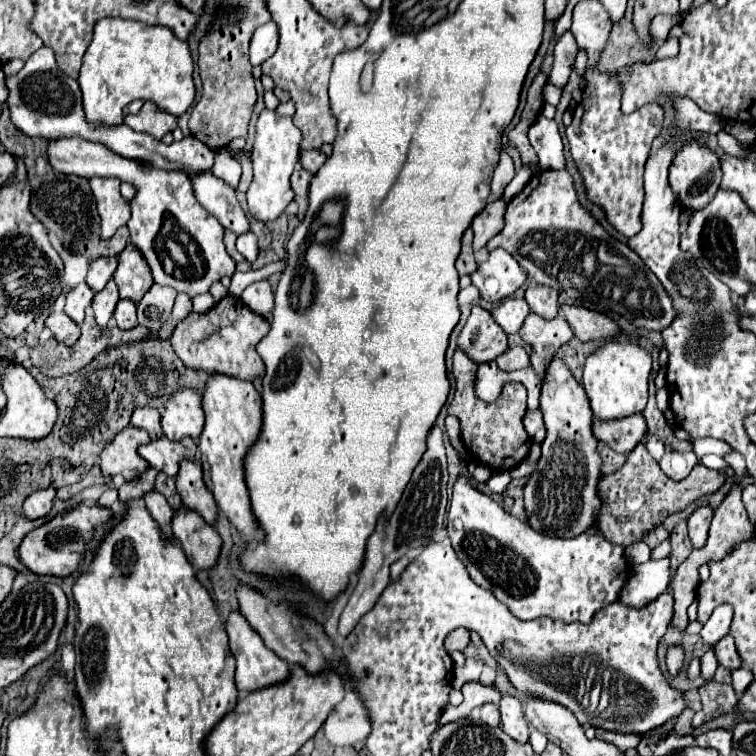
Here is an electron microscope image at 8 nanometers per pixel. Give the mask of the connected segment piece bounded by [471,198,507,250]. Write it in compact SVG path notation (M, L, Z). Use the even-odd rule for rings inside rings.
M499 198L493 204L487 204L471 222L471 228L475 232L473 238L473 250L481 250L489 238L493 238L503 228L503 214L505 214L505 202Z

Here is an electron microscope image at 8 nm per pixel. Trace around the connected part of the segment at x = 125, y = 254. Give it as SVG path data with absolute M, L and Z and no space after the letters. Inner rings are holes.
M129 244L119 254L119 268L113 274L113 280L119 286L119 296L135 302L139 302L143 294L153 286L149 264L133 244Z

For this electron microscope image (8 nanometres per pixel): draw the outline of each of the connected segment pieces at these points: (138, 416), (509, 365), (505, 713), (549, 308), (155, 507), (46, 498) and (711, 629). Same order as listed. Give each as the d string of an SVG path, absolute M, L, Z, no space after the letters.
M149 406L145 408L135 408L133 416L131 416L131 424L135 428L143 428L149 432L151 440L157 440L161 434L163 434L163 428L161 428L161 414Z
M515 346L515 348L507 348L501 356L497 356L497 366L505 372L517 370L517 368L527 368L529 366L529 354L525 352L525 348Z
M505 694L505 696L501 696L499 706L501 706L501 728L505 728L505 732L513 740L527 742L529 740L529 724L525 720L521 702L515 696Z
M529 286L525 292L525 300L531 308L531 312L539 314L541 318L555 318L559 304L557 304L557 290L549 288L549 286Z
M153 490L153 492L145 494L145 504L147 504L149 514L159 522L163 534L165 534L167 538L173 538L173 534L171 534L171 518L173 518L175 512L173 512L173 508L167 504L165 496L161 496L159 492Z
M45 488L45 490L33 492L33 494L25 500L25 504L23 504L23 514L25 514L29 520L47 516L49 510L51 510L51 506L53 506L55 494L57 494L55 488Z
M723 604L719 608L715 608L715 612L711 614L711 618L707 620L707 624L701 630L701 638L705 644L717 644L723 636L729 634L729 624L733 618L733 608L729 604Z

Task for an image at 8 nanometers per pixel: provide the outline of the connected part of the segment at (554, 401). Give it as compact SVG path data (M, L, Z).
M553 358L553 362L547 368L547 374L543 378L541 386L541 412L547 428L547 436L541 444L543 452L537 462L537 470L529 476L527 484L523 486L523 496L525 496L525 510L527 510L527 522L533 530L553 536L553 538L573 538L579 536L581 532L589 530L595 520L597 512L601 508L597 484L601 480L601 456L597 450L597 438L593 436L593 412L589 408L587 394L583 386L573 378L569 368L559 360Z

